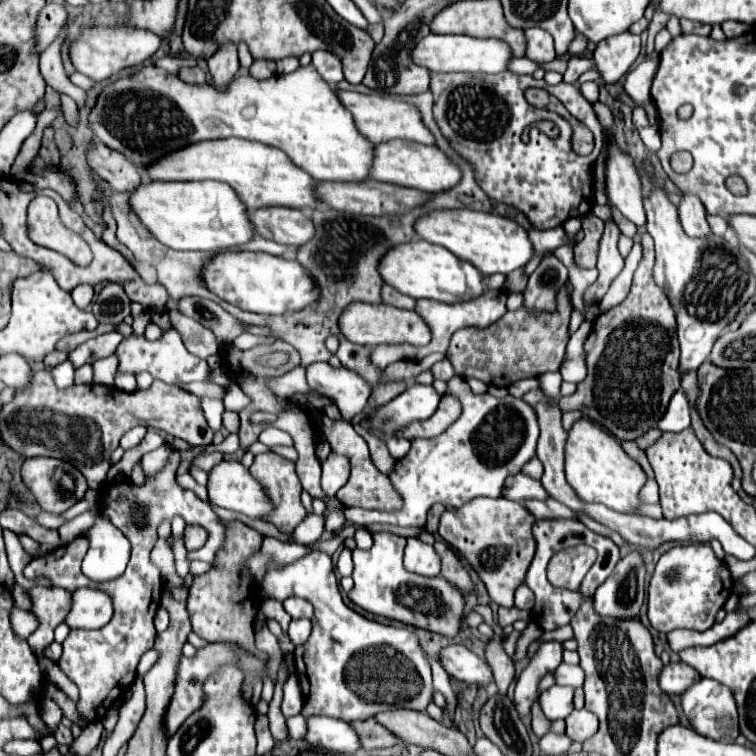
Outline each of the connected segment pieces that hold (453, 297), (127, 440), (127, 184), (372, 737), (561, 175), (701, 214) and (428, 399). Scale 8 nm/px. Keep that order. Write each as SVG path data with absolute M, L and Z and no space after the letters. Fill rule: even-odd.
M423 239L405 243L391 249L379 267L385 283L393 285L399 293L413 299L433 299L441 303L459 303L481 297L485 291L499 291L503 287L505 275L483 275L469 261L459 259L441 245L431 245Z
M133 427L131 431L127 431L123 437L121 437L121 447L123 449L129 449L129 447L135 447L143 437L145 437L145 427Z
M97 143L89 155L89 165L91 169L111 185L113 191L117 193L129 193L133 191L141 181L137 167L121 153L105 147L103 143Z
M375 719L351 723L351 725L361 735L363 749L381 749L381 747L393 747L401 743L389 729L381 727L381 723L377 723Z
M503 71L497 75L479 75L479 73L431 73L431 91L435 97L435 121L441 129L441 133L449 139L451 147L461 153L475 169L475 179L481 185L481 189L489 195L491 201L497 203L507 203L517 207L519 211L523 211L529 221L533 223L533 227L537 229L553 229L561 223L565 223L571 215L573 209L573 217L583 217L591 211L591 207L595 205L593 199L593 163L597 161L601 147L603 147L603 127L593 111L593 105L581 95L577 85L569 85L569 83L559 83L559 85L547 85L543 79L537 81L533 79L533 75L517 75L511 71ZM529 87L541 87L547 89L551 95L555 95L565 107L567 111L579 119L581 123L585 123L591 133L595 135L595 151L591 151L591 155L581 157L573 151L571 147L571 125L557 113L551 113L547 109L535 109L525 101L525 89ZM539 119L549 119L559 127L559 139L547 139L547 141L537 141L537 145L527 145L521 141L521 131L525 129L525 125L531 125Z
M683 195L679 203L679 221L689 237L711 235L711 227L707 223L707 211L695 195Z
M413 383L401 395L397 395L393 401L379 407L371 415L369 423L373 427L383 429L387 435L391 435L393 431L405 427L411 421L429 419L437 411L439 399L441 397L433 389L433 385Z

